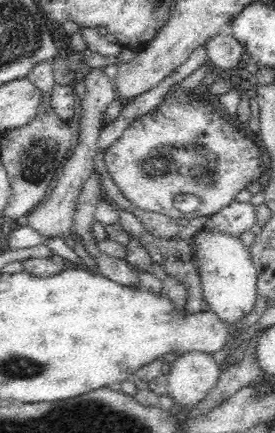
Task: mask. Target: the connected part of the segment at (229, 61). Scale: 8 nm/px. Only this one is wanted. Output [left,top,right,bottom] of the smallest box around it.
[203,33,248,72]

